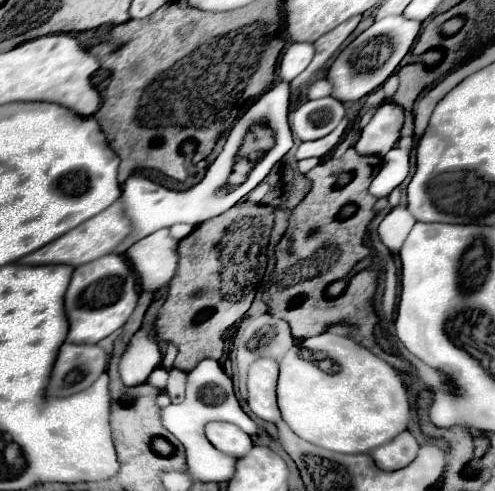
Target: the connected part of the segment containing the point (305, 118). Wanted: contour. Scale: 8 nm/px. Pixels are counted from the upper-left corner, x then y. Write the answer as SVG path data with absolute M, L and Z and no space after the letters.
M332 97L306 101L296 111L292 111L290 127L300 141L314 141L316 137L326 137L332 129L336 129L344 115L344 105L340 101L334 101Z

